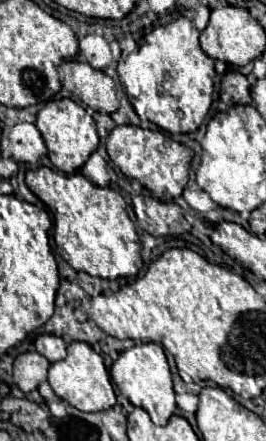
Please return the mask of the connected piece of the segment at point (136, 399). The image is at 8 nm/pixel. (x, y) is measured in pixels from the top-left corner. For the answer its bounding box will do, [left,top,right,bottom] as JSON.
[110,343,176,425]

